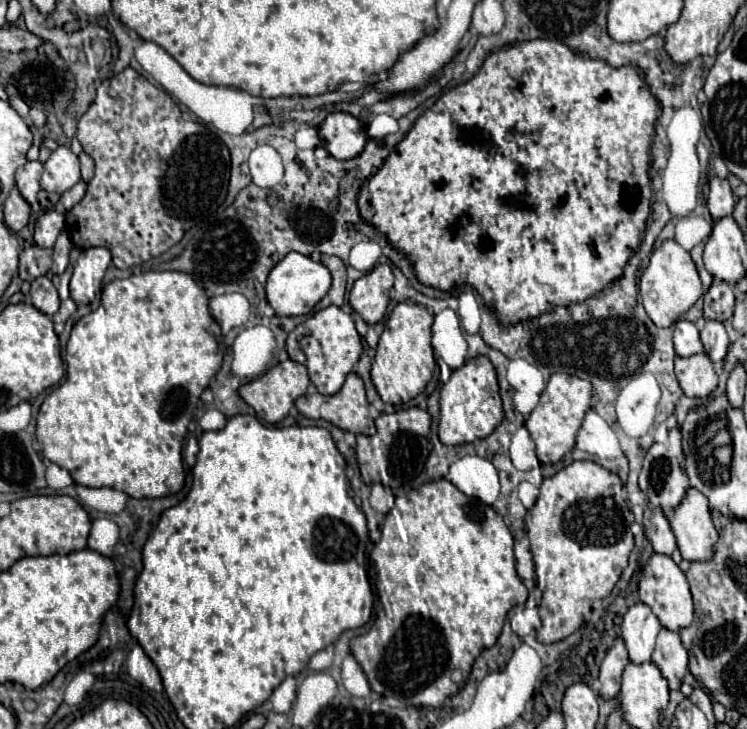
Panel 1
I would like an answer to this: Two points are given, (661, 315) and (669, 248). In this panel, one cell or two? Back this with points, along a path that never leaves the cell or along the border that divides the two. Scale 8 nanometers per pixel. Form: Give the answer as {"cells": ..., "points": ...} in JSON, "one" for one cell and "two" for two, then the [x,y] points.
{"cells":"one","points":[[676,255]]}

